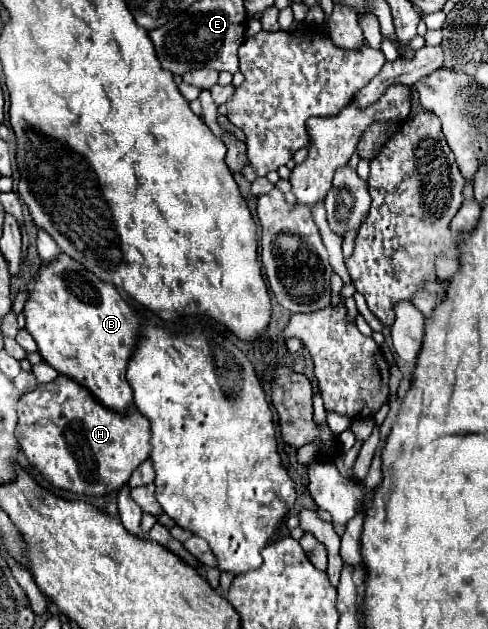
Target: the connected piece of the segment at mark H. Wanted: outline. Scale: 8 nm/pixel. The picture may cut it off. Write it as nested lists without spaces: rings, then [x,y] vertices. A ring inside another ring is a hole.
[[[66,375],[38,385],[18,401],[18,443],[30,465],[64,491],[104,497],[124,487],[132,471],[150,457],[150,421],[132,409],[128,415],[108,411],[86,387]]]

